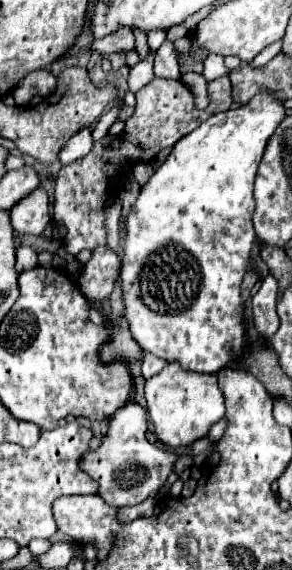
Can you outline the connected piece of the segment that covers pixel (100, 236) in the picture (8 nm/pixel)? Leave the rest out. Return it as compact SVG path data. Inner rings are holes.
M226 76L216 78L210 82L210 106L206 110L196 110L194 108L194 100L190 90L184 86L184 82L180 80L168 80L168 78L156 78L152 80L148 86L144 86L142 90L136 92L136 110L134 114L126 120L126 128L124 134L120 138L114 138L110 134L106 134L100 142L94 142L92 152L84 158L78 160L70 166L64 166L60 170L60 176L56 180L56 196L54 196L54 220L64 224L68 234L66 234L66 250L76 256L80 250L88 248L96 248L106 244L106 228L104 228L104 202L108 198L109 182L117 179L119 174L123 177L128 175L130 171L130 160L152 160L162 148L166 146L174 146L180 138L184 138L186 134L190 134L192 130L196 130L206 118L214 116L216 112L226 112L232 106L232 96L230 96L230 80Z

